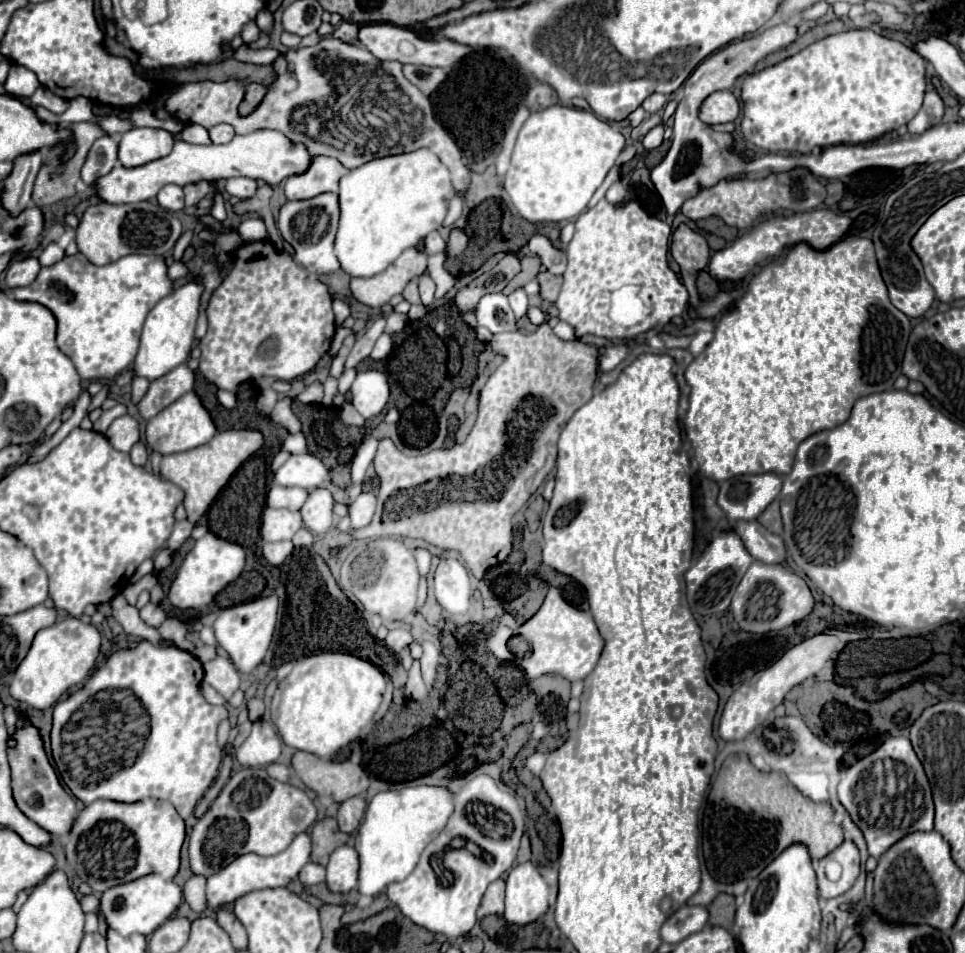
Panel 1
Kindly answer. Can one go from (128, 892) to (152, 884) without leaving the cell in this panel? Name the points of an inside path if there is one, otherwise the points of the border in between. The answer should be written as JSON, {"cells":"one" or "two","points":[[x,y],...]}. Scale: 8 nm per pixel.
{"cells":"one","points":[[141,887]]}

